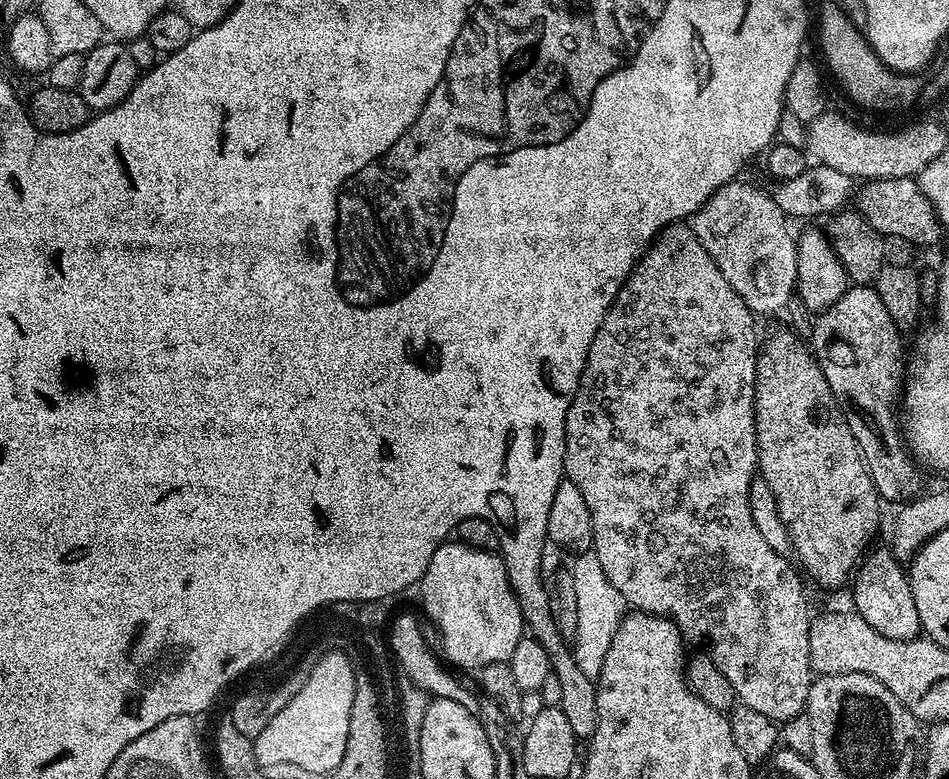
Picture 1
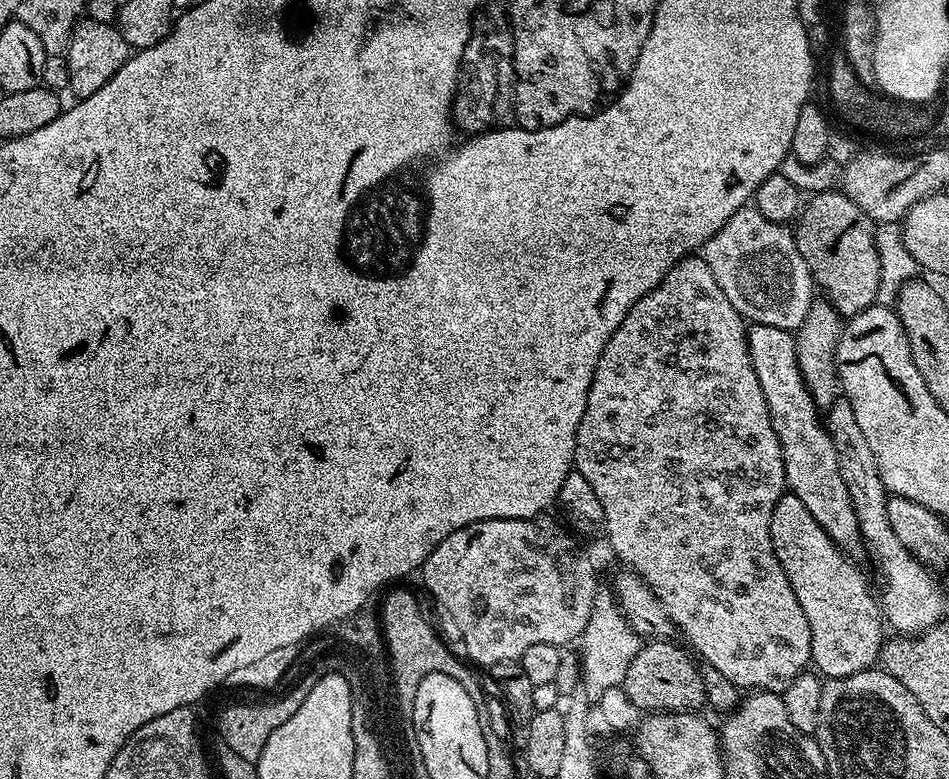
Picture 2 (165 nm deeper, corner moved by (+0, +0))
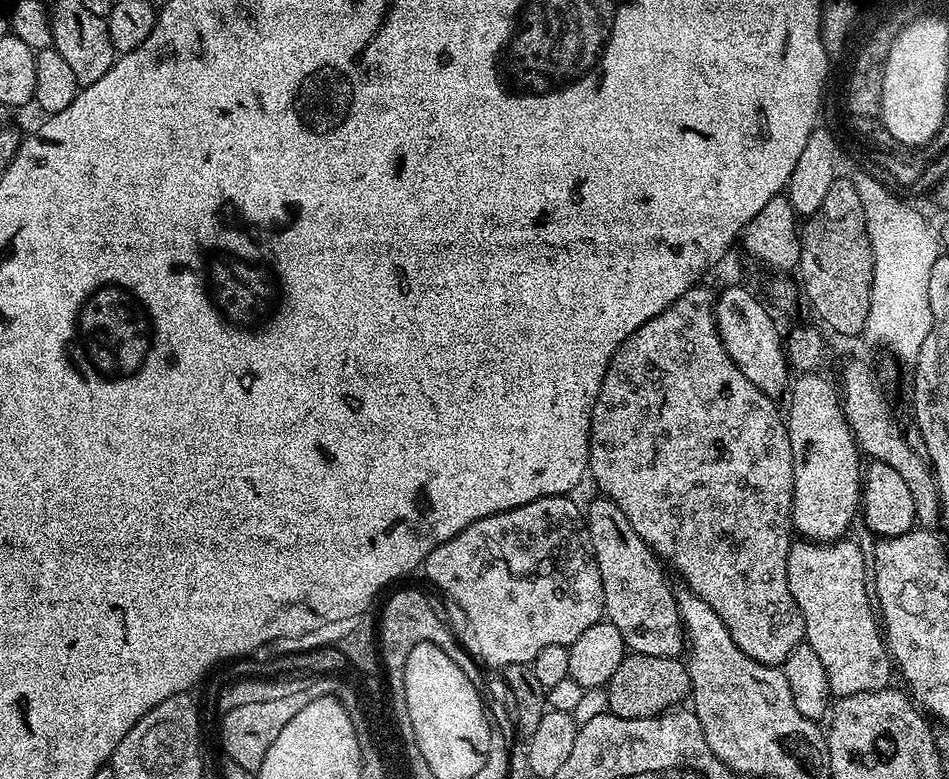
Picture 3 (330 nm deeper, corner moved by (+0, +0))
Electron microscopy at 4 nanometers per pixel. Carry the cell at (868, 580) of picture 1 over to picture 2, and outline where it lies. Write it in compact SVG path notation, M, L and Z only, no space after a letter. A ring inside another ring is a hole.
M752 324L748 328L748 353L754 374L758 374L758 386L762 386L762 398L766 398L766 410L770 410L774 434L778 434L782 446L787 491L802 498L802 506L814 514L814 522L830 534L837 548L863 549L858 514L854 514L850 490L846 490L846 482L842 482L834 442L822 423L821 409L810 398L802 370L798 370L795 335L778 326Z

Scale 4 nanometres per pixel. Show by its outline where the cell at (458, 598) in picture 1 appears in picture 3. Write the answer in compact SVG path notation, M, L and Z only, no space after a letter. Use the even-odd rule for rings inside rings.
M571 495L547 496L538 498L521 508L511 508L505 512L499 512L493 516L487 516L481 520L475 520L466 530L462 530L450 542L442 542L428 555L422 565L422 572L428 575L428 580L432 584L437 584L458 607L464 611L464 616L468 619L468 624L472 627L472 636L476 639L476 648L480 651L480 656L496 670L502 670L511 664L531 665L532 660L538 654L538 650L546 646L562 646L574 643L578 637L590 626L601 623L604 613L602 577L598 570L598 562L595 560L595 551L591 546L591 538L588 533L588 522L582 508L572 501Z

